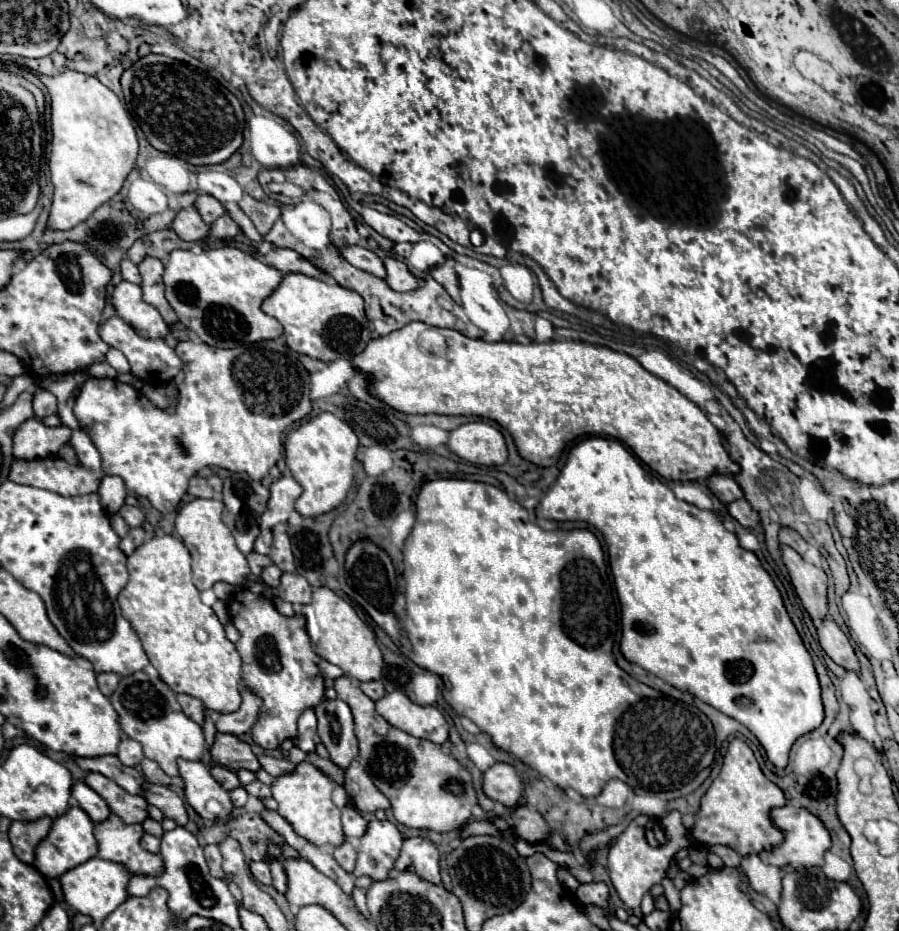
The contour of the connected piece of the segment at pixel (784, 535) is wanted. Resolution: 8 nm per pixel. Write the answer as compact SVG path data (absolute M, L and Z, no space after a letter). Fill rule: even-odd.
M782 528L780 530L780 542L786 544L786 546L792 546L800 556L804 556L806 550L808 550L808 544L804 542L804 538L798 532L790 530L790 528Z

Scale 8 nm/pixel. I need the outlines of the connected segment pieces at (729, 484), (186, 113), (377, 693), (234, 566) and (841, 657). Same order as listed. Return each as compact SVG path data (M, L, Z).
M714 474L712 478L708 478L706 484L708 484L708 488L710 488L724 504L744 498L744 490L740 490L740 484L738 484L736 480L732 480L730 476Z
M148 54L126 68L120 82L130 116L156 150L174 154L194 166L206 166L228 160L240 148L244 132L242 106L208 72L162 54Z
M374 680L374 682L362 682L360 688L362 688L362 692L364 692L366 696L370 696L372 700L380 700L380 698L386 694L380 680Z
M194 498L192 502L184 504L176 516L176 530L182 536L182 542L188 546L192 556L192 582L198 590L212 588L214 582L228 582L234 588L244 588L244 582L258 580L248 570L248 562L244 554L238 550L230 530L222 522L224 502L216 498Z
M826 618L824 624L818 628L818 640L820 646L824 648L824 652L842 668L846 668L848 672L860 674L860 660L850 644L850 640L846 638L846 634L836 626L836 622L832 618Z

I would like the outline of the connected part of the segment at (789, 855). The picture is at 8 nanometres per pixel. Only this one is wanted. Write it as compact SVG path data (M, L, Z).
M786 804L782 808L774 808L770 816L774 824L784 832L784 844L776 846L772 852L762 852L760 858L764 862L776 864L776 866L784 866L784 864L822 866L824 864L824 852L830 848L830 832L816 814L812 814L810 810L804 810L804 806Z

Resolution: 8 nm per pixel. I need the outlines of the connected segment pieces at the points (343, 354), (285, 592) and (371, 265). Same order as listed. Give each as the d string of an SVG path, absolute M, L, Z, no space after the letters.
M286 274L280 286L262 302L262 310L284 326L284 338L290 350L324 362L352 358L368 324L360 294L342 286L328 286L306 274Z
M286 572L282 574L278 596L290 604L308 604L312 600L312 586L304 576L296 572Z
M346 246L346 248L342 248L340 252L342 252L342 256L344 256L352 266L356 266L356 268L360 268L360 270L364 270L364 272L370 272L370 274L374 274L374 276L378 276L378 278L384 278L384 274L386 274L386 270L384 270L384 260L382 260L378 254L374 254L372 250L362 248L362 246Z

